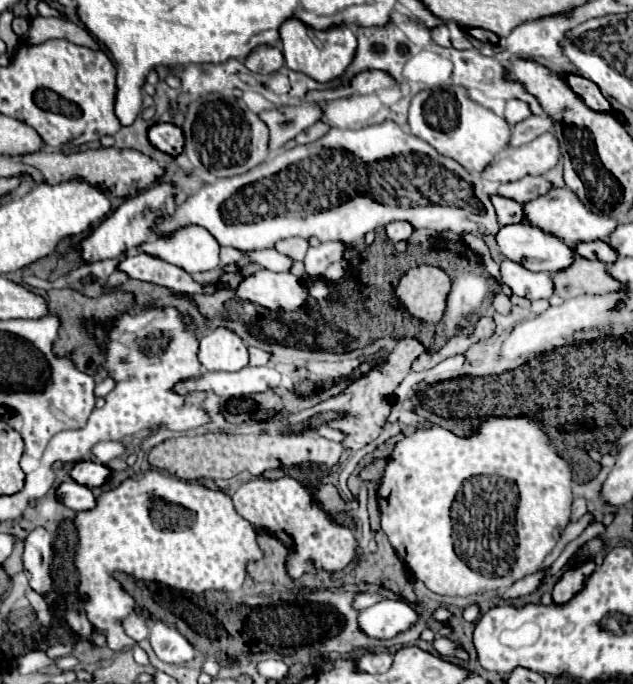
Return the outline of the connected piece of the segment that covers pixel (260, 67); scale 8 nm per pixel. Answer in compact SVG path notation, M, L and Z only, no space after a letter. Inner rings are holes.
M257 45L247 57L245 57L245 67L255 73L273 73L279 71L285 63L281 49L271 47L271 45Z

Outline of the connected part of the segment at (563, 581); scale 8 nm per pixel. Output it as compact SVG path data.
M593 561L569 567L563 573L563 577L557 581L557 585L553 587L553 603L555 605L569 603L585 587L585 583L593 575L593 571L595 571L595 563Z

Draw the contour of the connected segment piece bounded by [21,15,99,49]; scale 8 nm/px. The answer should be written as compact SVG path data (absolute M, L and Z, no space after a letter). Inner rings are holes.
M37 15L31 21L31 27L29 27L27 35L23 35L21 39L25 43L39 45L39 43L45 43L45 41L55 39L55 37L63 37L63 39L75 43L75 45L99 49L97 41L83 27L79 27L79 25L71 23L71 21L65 21L61 17L41 17L41 15Z

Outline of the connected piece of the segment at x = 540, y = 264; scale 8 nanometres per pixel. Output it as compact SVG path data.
M529 223L507 225L497 233L495 239L497 239L503 255L507 255L507 259L517 261L531 271L555 273L555 271L561 271L561 269L567 269L569 265L573 265L573 261L577 257L575 249L565 245L565 241L561 241L561 237L553 237L553 233L545 233L543 229L537 229L535 225L529 225Z

